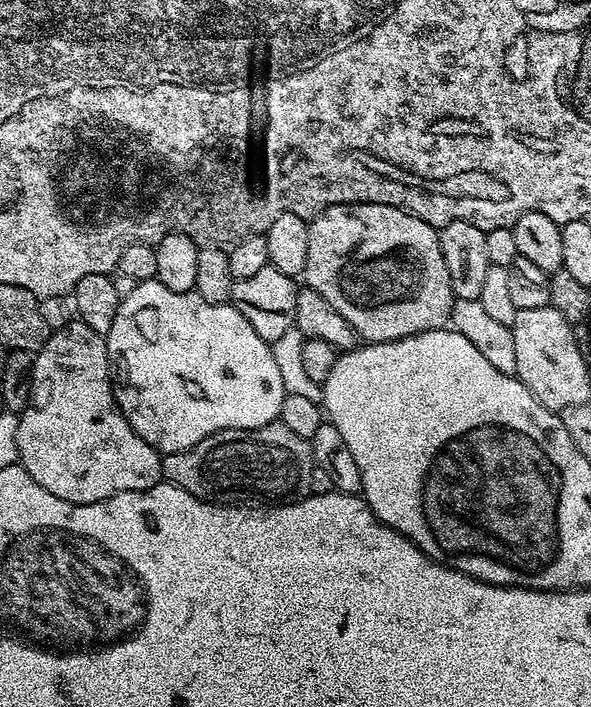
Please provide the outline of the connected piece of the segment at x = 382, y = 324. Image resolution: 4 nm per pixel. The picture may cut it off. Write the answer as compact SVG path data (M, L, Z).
M335 204L322 210L322 214L315 216L310 221L308 229L310 230L310 250L306 253L303 283L307 287L318 290L318 294L322 294L322 298L326 298L326 302L330 302L330 306L334 306L334 310L338 310L338 314L342 314L342 318L346 318L346 322L350 322L350 326L356 331L356 335L361 341L369 344L381 344L391 340L401 340L414 334L438 330L451 321L454 297L450 286L450 270L446 270L446 258L442 258L440 234L437 229L422 222L422 218L404 211L403 208L395 208L389 204Z

